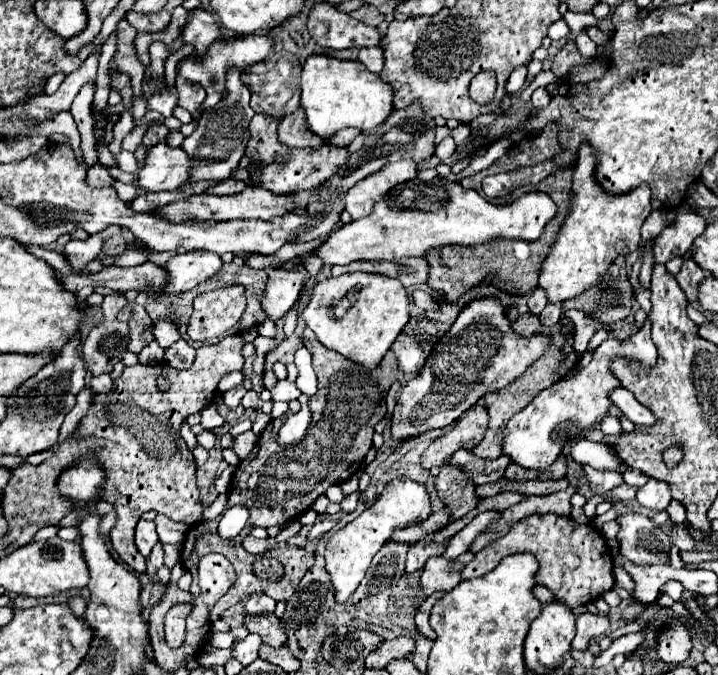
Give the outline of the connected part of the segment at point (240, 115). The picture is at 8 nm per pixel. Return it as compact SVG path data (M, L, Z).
M233 71L233 73L229 73L229 81L227 81L229 95L225 99L221 99L215 107L203 111L195 131L189 137L185 137L185 141L181 145L193 157L193 177L189 181L227 179L237 169L239 159L243 157L243 153L247 149L247 143L251 139L249 121L255 115L255 111L249 105L251 93L241 83L239 71Z

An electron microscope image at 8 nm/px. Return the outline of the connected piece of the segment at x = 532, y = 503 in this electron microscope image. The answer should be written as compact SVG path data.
M567 487L565 491L557 491L557 493L551 493L551 495L527 497L525 501L513 505L513 509L507 509L503 521L493 525L493 529L487 529L485 533L481 533L481 537L477 537L477 541L471 545L471 551L477 553L489 541L495 541L501 535L505 535L511 525L515 525L517 521L521 521L521 519L525 519L533 513L553 513L553 515L559 515L559 517L569 517L571 515L569 499L575 493L577 493L577 487Z

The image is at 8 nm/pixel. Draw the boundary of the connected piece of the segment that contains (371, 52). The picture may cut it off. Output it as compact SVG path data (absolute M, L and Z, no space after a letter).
M365 47L365 49L359 49L359 61L363 65L367 65L369 71L373 73L381 73L383 69L383 49L381 47Z

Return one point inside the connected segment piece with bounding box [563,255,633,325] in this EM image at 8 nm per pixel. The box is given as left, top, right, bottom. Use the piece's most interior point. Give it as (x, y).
(610, 300)

